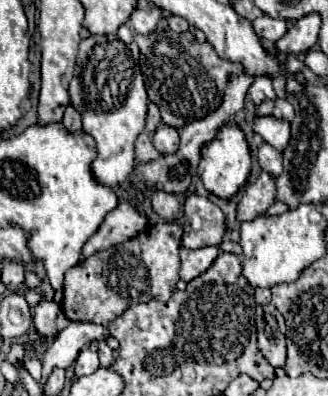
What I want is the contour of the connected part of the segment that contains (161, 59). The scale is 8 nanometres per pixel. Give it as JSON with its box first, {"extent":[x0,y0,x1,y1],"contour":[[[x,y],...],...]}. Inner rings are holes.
{"extent":[135,30,243,128],"contour":[[[155,30],[145,36],[135,34],[135,42],[141,48],[139,66],[143,70],[149,100],[159,106],[161,118],[167,126],[183,128],[187,122],[195,122],[215,112],[219,102],[223,102],[223,92],[229,78],[243,72],[239,64],[219,58],[209,42],[199,44],[191,32],[175,32],[173,36],[169,30]]]}

